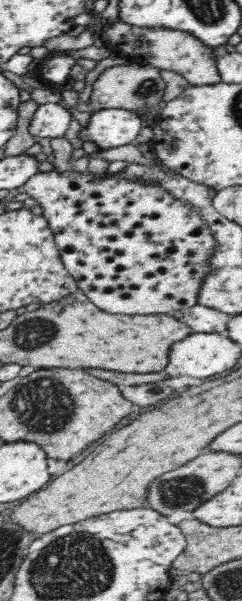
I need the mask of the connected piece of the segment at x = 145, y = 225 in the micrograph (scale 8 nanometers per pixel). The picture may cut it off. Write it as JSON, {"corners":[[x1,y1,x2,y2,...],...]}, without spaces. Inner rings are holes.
{"corners":[[72,168,37,171,20,190,37,201,53,233,61,262,79,290,99,310,109,314,172,316,198,303,199,290,211,270,212,251,219,246,219,241,201,211,185,199,142,177,128,179,121,172,80,172]]}

